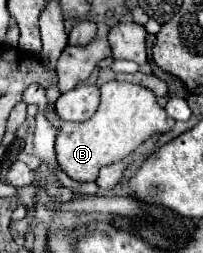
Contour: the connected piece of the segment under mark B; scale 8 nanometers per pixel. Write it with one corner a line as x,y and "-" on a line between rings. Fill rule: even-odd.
111,80
101,86
101,104
87,122
71,124
57,120
57,126
61,128
61,134
57,136
55,150
61,170
77,182
89,182
97,180
97,174
103,166
123,160
151,136
171,132
175,124
159,106
157,96
149,88

